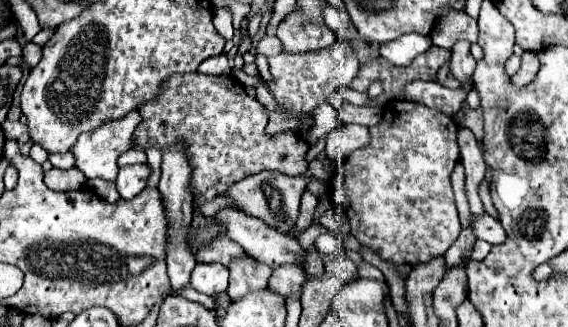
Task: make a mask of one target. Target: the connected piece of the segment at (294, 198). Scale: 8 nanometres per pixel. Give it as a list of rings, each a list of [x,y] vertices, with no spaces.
[[[314,159],[310,165],[308,165],[308,171],[304,175],[298,175],[298,177],[286,177],[284,173],[278,173],[278,171],[262,171],[262,173],[256,173],[256,175],[250,175],[246,179],[240,179],[236,181],[228,191],[226,195],[232,199],[232,203],[252,215],[252,217],[258,217],[262,219],[268,227],[280,231],[280,233],[288,233],[294,225],[296,225],[296,219],[298,219],[298,207],[300,207],[300,197],[308,185],[308,181],[314,177],[314,175],[332,175],[332,165],[334,161],[332,159]]]

